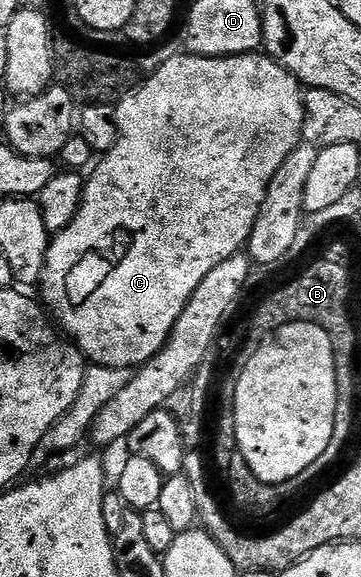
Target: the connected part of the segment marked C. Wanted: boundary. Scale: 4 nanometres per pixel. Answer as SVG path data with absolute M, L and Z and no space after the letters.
M261 51L226 57L182 56L163 62L146 81L144 78L116 102L115 147L96 162L97 170L95 165L88 174L85 191L81 194L81 206L77 208L75 219L49 242L47 263L39 286L42 297L40 300L51 314L52 320L67 334L68 340L72 341L90 362L98 365L130 370L132 367L145 365L156 356L169 340L169 332L175 327L179 315L183 315L183 307L187 307L191 295L195 295L195 287L199 287L199 283L203 283L207 274L219 267L223 259L231 259L231 255L242 252L248 246L255 219L267 195L267 187L271 179L275 179L275 171L283 167L283 159L287 159L293 148L303 141L306 115L302 86L297 78L272 57Z

